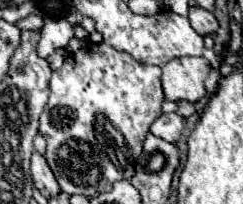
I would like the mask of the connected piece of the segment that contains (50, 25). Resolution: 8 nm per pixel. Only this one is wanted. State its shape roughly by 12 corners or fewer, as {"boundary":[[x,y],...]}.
{"boundary":[[65,18],[45,20],[37,56],[51,56],[73,38]]}

